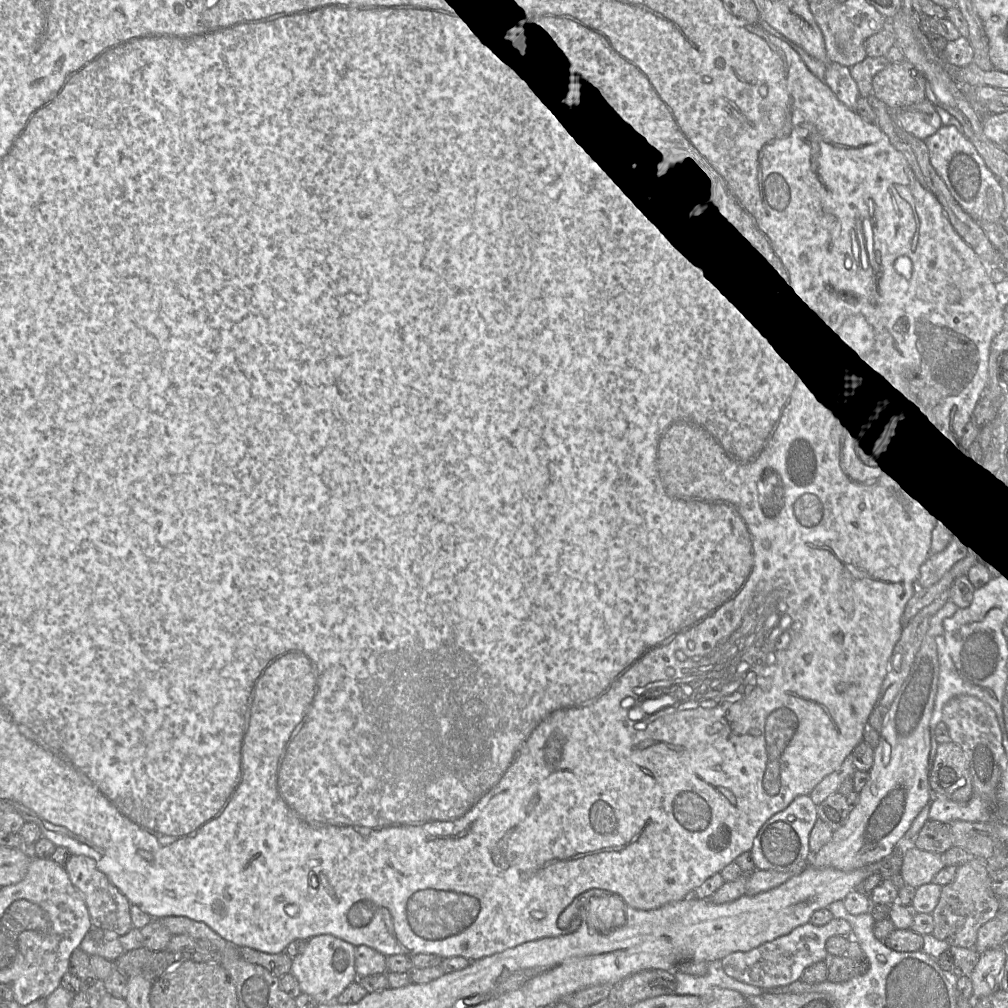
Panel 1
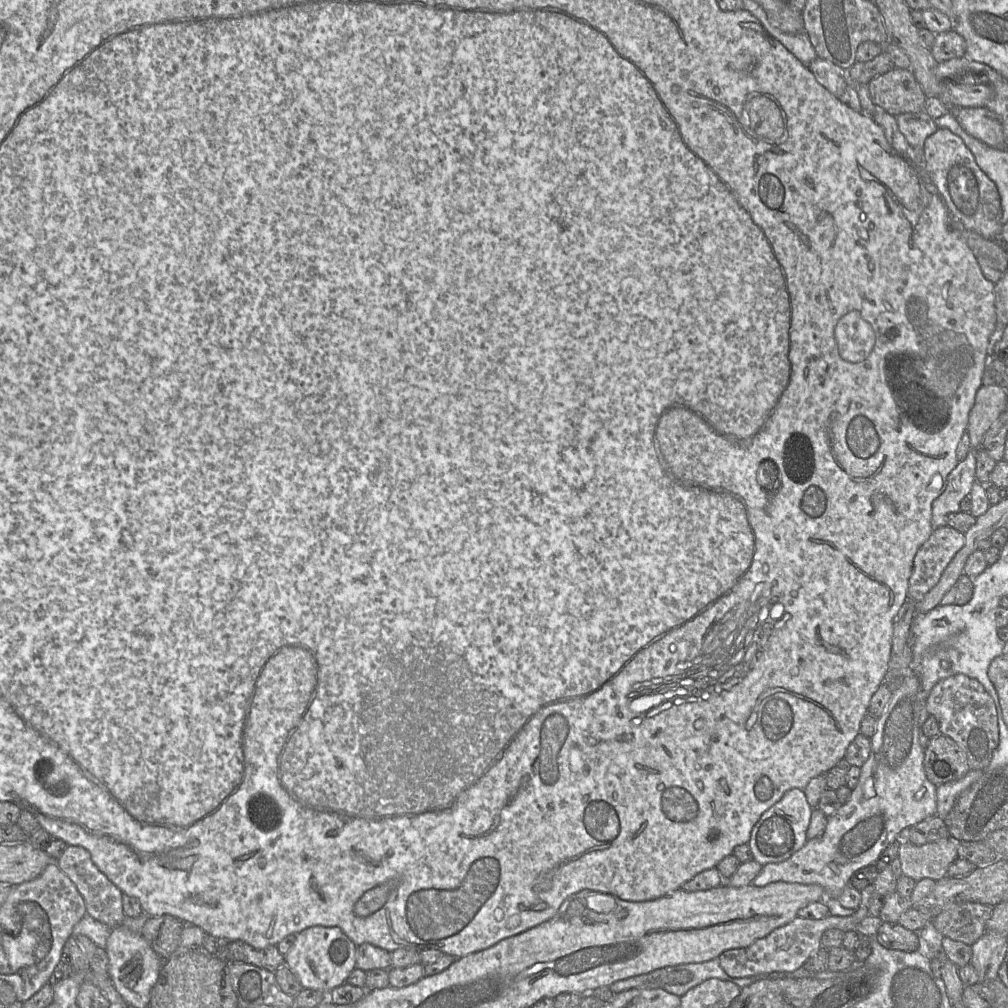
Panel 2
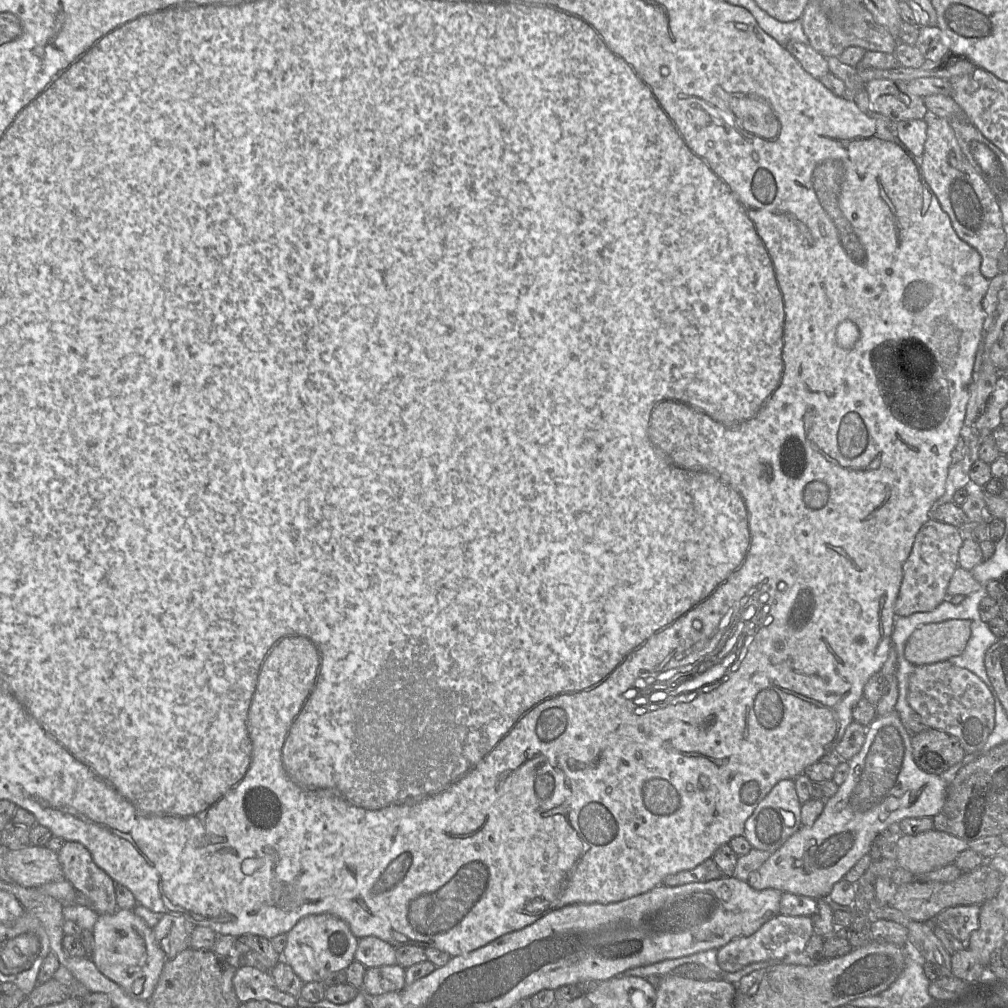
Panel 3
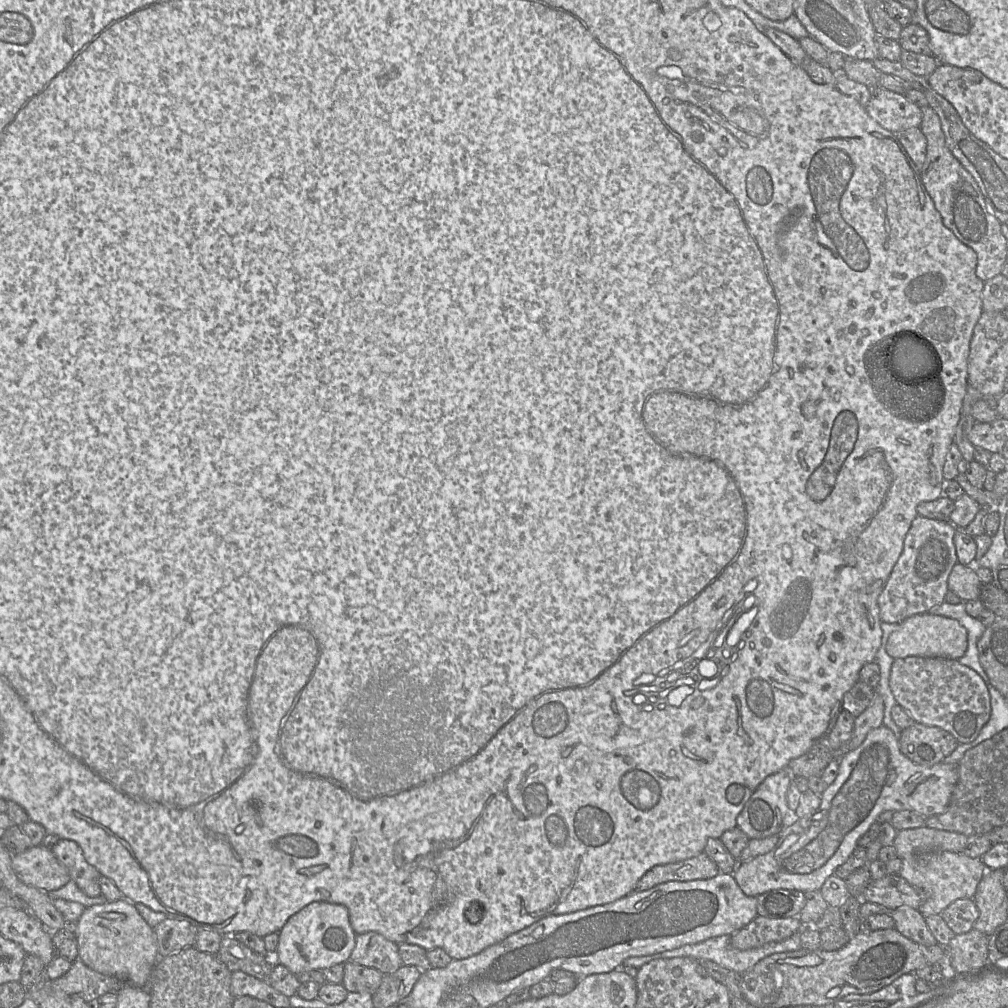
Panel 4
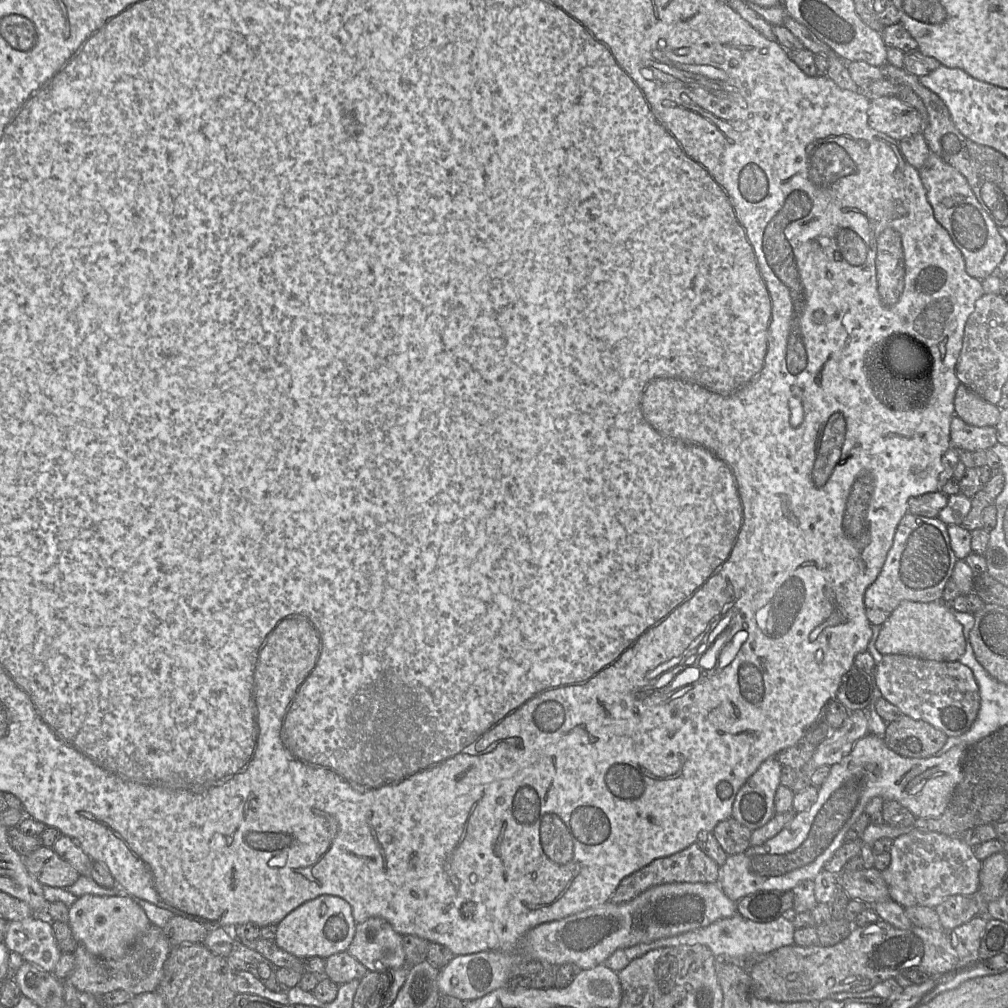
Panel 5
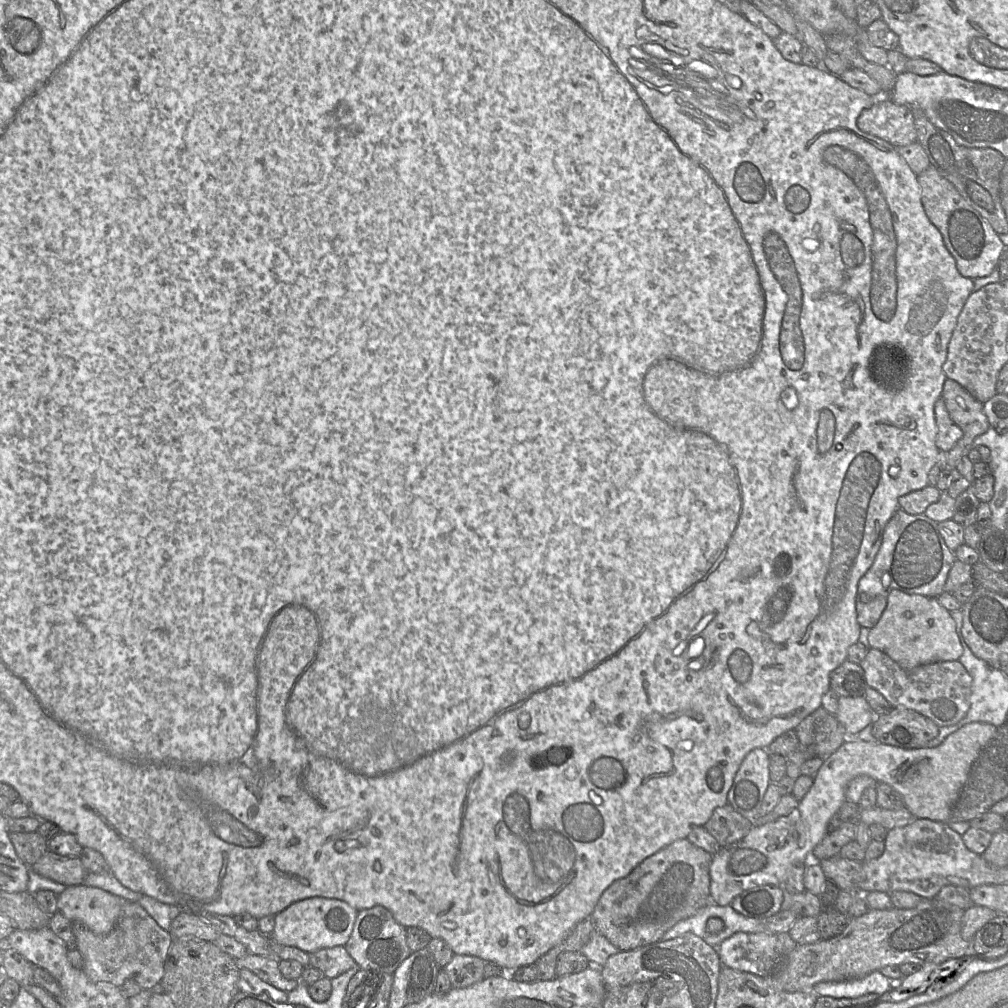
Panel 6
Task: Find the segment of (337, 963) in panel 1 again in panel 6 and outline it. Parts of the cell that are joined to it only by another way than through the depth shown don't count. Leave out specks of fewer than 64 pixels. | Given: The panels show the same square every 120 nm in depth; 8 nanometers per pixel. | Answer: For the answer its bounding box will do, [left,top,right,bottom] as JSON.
[272,896,358,953]

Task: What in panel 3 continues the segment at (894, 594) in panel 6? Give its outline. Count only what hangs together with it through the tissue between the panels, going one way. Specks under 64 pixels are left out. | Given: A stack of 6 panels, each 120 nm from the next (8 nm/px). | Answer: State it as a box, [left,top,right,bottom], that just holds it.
[905,619,970,666]

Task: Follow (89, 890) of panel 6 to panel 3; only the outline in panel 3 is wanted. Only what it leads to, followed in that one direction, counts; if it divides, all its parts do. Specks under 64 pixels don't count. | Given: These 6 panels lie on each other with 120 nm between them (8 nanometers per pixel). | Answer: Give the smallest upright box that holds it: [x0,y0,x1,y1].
[90,909,167,1001]

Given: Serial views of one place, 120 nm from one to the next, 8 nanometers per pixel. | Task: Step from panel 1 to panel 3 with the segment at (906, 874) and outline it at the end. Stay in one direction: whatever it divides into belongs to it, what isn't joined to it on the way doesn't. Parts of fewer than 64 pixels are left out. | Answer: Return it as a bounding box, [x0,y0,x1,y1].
[896,829,968,878]

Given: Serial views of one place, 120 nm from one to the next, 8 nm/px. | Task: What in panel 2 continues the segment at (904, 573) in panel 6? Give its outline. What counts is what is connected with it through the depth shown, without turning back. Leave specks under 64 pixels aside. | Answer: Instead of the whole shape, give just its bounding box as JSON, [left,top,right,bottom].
[907,525,965,603]

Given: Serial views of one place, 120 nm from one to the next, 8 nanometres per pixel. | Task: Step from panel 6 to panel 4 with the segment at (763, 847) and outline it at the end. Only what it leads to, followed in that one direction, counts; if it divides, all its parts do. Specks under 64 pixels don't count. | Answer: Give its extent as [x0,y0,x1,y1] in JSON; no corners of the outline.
[732,725,958,896]

